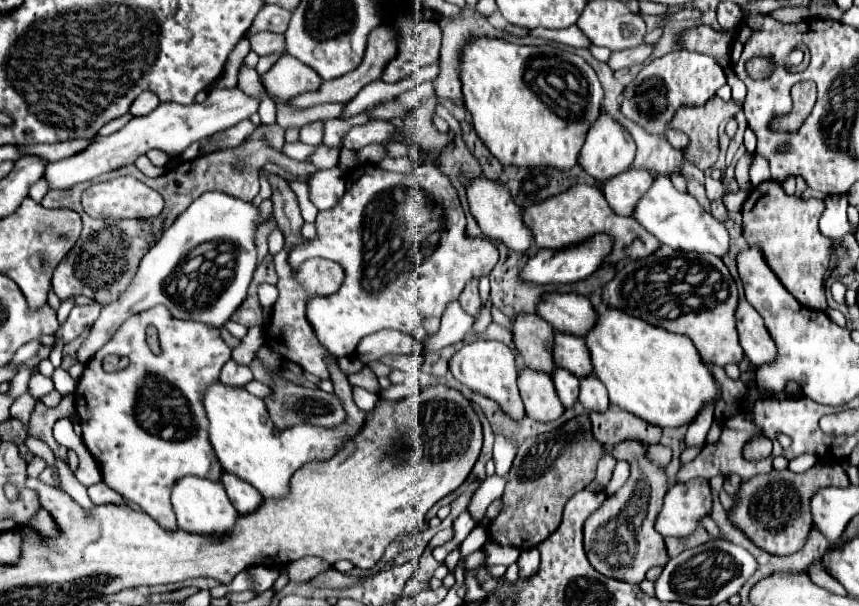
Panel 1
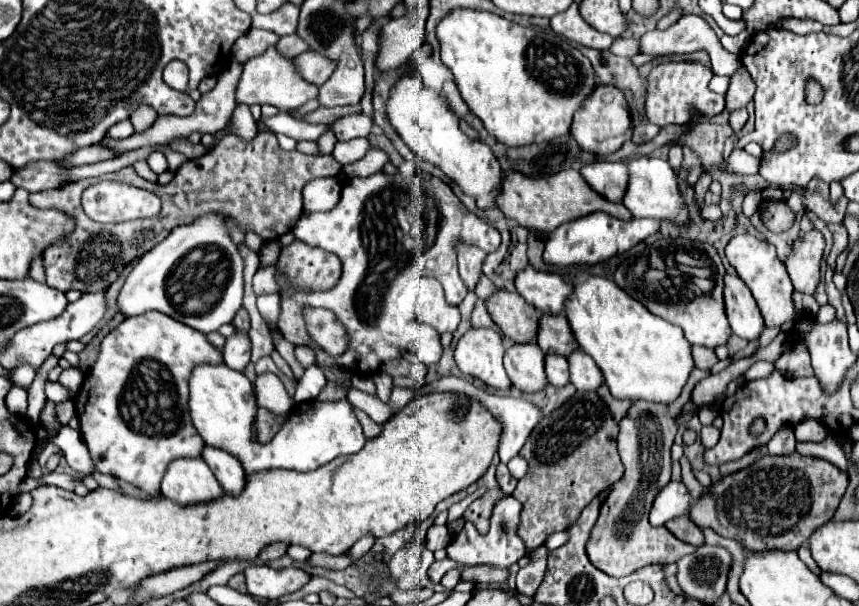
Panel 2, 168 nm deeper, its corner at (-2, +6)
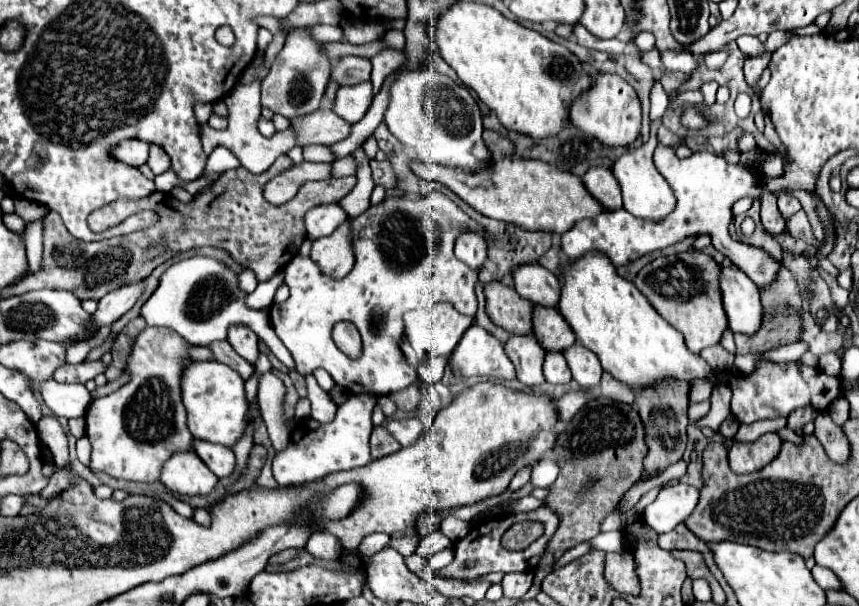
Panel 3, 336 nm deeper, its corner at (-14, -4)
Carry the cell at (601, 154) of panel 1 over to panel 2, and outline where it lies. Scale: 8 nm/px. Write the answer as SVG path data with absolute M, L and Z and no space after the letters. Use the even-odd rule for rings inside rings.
M597 84L595 92L587 98L587 104L575 114L571 124L571 136L577 140L581 150L595 154L597 158L607 158L615 154L627 140L631 140L631 116L623 92L615 86Z

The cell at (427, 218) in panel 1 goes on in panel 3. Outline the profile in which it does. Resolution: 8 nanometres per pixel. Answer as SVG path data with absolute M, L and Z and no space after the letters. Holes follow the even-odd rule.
M433 192L429 196L423 196L419 200L409 200L407 196L401 198L385 198L379 206L371 206L365 214L351 220L351 232L353 232L353 252L355 252L355 266L353 270L341 278L335 280L331 276L325 276L319 271L319 267L306 267L316 265L310 257L295 256L298 263L289 262L285 269L284 283L289 286L291 296L279 304L279 320L277 320L277 304L271 306L269 316L273 322L273 328L281 342L291 352L297 372L307 376L315 368L325 368L329 376L335 380L335 384L343 386L349 394L373 394L373 396L387 396L395 390L407 388L411 382L417 380L417 370L407 362L403 350L401 350L401 336L403 336L403 314L405 306L411 306L419 300L417 292L423 292L423 303L435 304L439 302L451 303L459 314L475 316L477 312L477 298L475 298L475 282L477 272L467 268L463 262L459 262L453 254L453 242L459 236L459 230L469 228L477 234L483 234L481 226L467 218L467 214L451 202L447 196ZM349 320L357 326L361 340L363 340L363 352L357 360L347 358L333 342L331 330L337 322Z

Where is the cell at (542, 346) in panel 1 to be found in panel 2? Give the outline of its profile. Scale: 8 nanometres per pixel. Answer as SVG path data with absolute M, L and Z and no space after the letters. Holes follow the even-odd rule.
M499 290L487 300L487 308L493 322L513 342L527 344L537 338L541 316L517 292Z

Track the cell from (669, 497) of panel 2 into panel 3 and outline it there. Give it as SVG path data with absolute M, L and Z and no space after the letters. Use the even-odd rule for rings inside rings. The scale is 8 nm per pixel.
M665 484L657 498L643 510L643 522L655 532L671 532L697 506L699 490L689 484Z

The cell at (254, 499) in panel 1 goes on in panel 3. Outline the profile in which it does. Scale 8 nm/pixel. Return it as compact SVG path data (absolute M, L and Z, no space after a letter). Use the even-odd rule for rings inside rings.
M193 440L193 450L211 468L211 472L217 478L229 476L233 472L235 456L233 456L231 448L219 446L219 444L211 444L211 442L203 442L203 440Z

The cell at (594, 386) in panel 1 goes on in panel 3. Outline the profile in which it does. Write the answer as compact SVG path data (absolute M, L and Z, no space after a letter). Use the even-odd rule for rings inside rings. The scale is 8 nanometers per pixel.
M575 342L567 350L563 350L563 356L567 360L567 366L573 374L573 378L579 382L579 386L587 386L587 390L595 390L599 386L601 378L601 362L599 358L587 350L583 344Z

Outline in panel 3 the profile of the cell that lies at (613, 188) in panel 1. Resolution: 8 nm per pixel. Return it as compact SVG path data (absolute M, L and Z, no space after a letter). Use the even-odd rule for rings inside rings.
M593 166L581 176L587 192L607 210L621 208L621 190L615 184L615 178L607 166Z

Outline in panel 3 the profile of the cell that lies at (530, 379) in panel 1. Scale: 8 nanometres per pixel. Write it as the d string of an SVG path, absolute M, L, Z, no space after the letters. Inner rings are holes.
M525 334L525 336L511 336L505 342L505 352L509 356L509 360L515 366L517 378L527 384L527 386L535 386L535 384L543 384L543 354L545 350L539 346L539 342L535 342L533 334Z

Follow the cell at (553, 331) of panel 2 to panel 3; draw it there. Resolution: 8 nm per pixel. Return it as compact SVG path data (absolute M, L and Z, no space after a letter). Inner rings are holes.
M533 308L533 334L537 342L543 346L543 350L561 352L563 348L575 344L575 334L561 318L557 308Z

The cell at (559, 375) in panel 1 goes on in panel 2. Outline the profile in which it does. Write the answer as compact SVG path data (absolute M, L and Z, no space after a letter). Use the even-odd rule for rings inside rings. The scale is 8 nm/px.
M545 356L545 372L553 386L569 384L569 362L563 356Z

